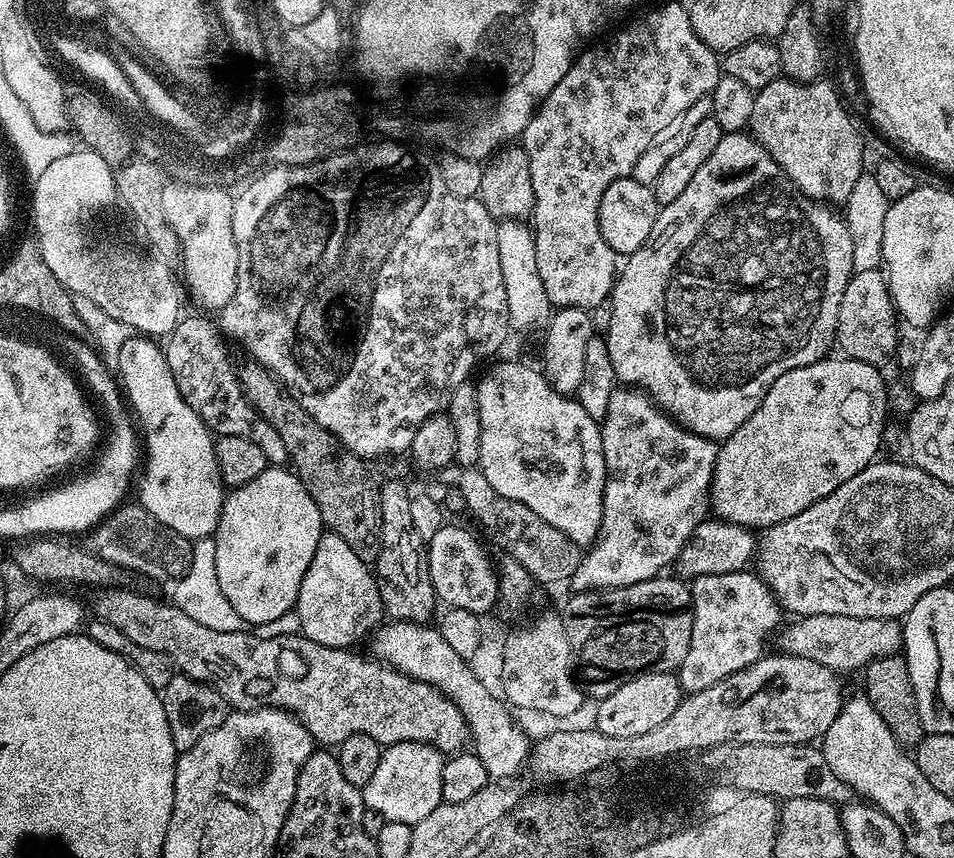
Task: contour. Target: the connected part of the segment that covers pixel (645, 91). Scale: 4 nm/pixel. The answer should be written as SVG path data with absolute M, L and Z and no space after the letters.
M678 2L664 4L653 12L637 18L633 24L625 26L621 32L616 32L605 44L597 48L585 47L572 61L570 70L562 74L562 82L550 90L550 94L543 100L539 108L530 118L530 122L524 128L522 147L528 155L530 162L530 178L534 182L534 194L536 195L536 207L532 209L530 217L531 227L534 229L534 250L538 254L538 278L542 278L542 286L546 290L546 298L556 308L587 308L595 310L600 303L607 301L612 294L612 286L618 275L618 253L613 248L606 246L606 238L602 238L602 230L598 230L598 206L602 202L602 194L610 182L618 182L618 178L631 178L643 184L651 185L658 178L658 170L666 166L666 162L673 154L678 154L682 146L694 134L694 126L702 122L712 114L714 102L714 86L718 86L722 75L722 64L717 53L694 34L694 26L690 26L690 18L686 18L686 10Z

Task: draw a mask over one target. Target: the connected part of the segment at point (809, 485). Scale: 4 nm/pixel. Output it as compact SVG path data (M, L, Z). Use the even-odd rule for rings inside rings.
M832 359L786 370L766 390L766 398L762 398L758 410L717 447L710 508L719 519L753 530L770 529L786 522L786 518L794 518L794 514L802 514L806 506L834 494L842 482L850 482L854 474L877 459L876 451L884 436L884 411L888 408L888 392L880 373L883 371L861 360Z

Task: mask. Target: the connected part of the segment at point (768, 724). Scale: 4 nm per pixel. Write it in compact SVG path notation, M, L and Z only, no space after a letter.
M785 652L766 654L756 663L728 675L705 690L687 695L692 720L688 728L696 728L696 740L716 740L720 744L788 745L811 743L833 724L844 701L841 678L837 671L812 659L791 656Z

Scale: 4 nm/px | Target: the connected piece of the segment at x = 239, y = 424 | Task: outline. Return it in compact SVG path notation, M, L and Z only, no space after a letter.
M181 319L167 337L163 350L180 396L217 437L251 436L253 442L262 449L262 454L266 454L269 465L280 466L288 460L288 451L280 436L256 433L258 416L246 403L239 379L233 373L231 376L228 372L220 372L220 340L206 321Z

